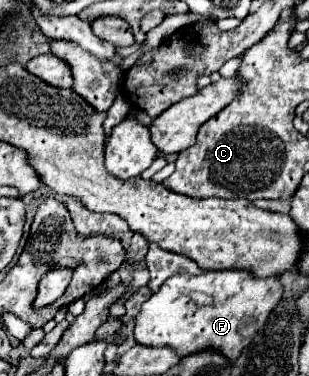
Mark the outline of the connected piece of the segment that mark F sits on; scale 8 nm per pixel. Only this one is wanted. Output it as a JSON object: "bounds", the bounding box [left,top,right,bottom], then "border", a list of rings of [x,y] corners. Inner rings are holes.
{"bounds":[134,270,284,360],"border":[[[214,270],[214,272],[202,272],[198,276],[190,276],[186,272],[170,276],[166,284],[154,292],[140,308],[140,314],[136,318],[134,328],[134,340],[144,346],[172,346],[180,356],[214,348],[222,352],[228,360],[236,360],[240,352],[252,342],[256,332],[268,322],[270,314],[278,306],[278,300],[284,296],[284,286],[280,282],[280,276],[268,276],[268,278],[256,278],[252,272],[246,270]],[[194,294],[204,294],[210,298],[210,304],[200,304],[194,300]]]}

